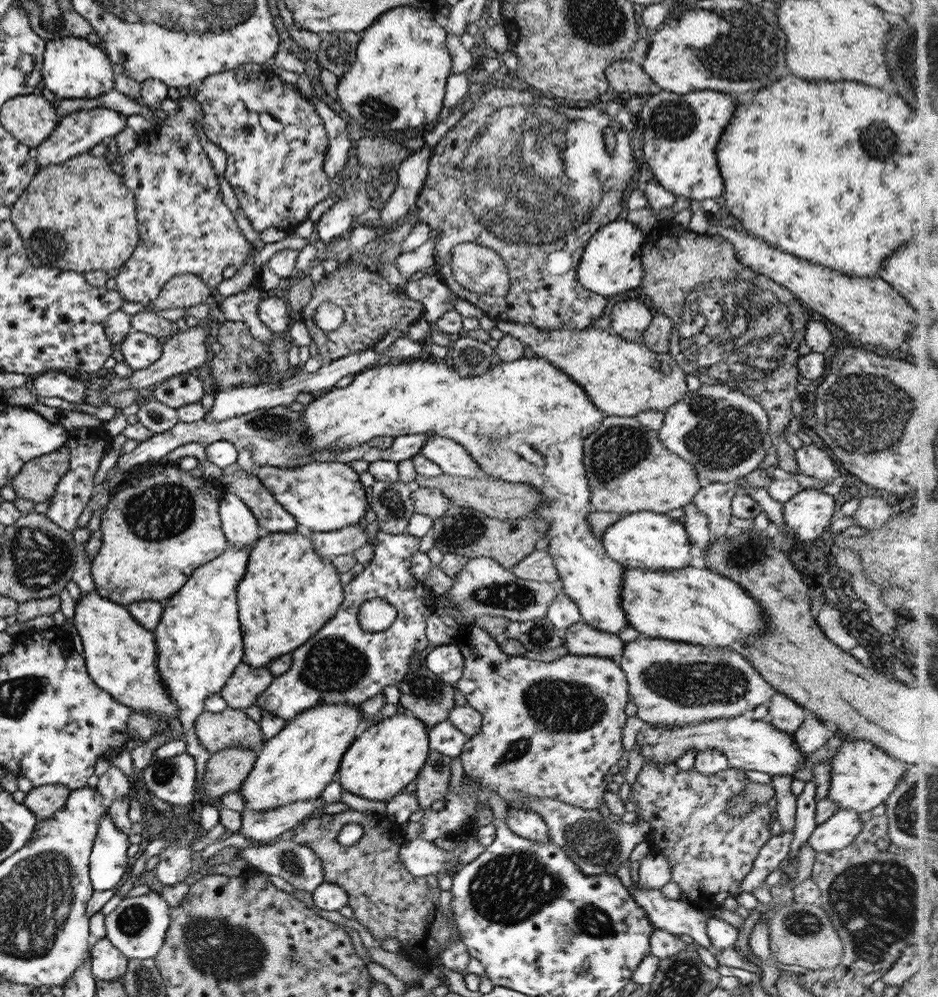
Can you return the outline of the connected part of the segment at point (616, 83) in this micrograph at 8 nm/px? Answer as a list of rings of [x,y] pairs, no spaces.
[[[629,58],[613,61],[604,70],[609,86],[618,94],[623,93],[626,97],[632,94],[651,95],[649,87],[655,83],[643,72],[641,65],[631,62]]]

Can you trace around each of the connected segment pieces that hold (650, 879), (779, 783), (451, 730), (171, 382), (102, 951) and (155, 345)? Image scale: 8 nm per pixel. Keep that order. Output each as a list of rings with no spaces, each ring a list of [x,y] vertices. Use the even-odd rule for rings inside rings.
[[[652,850],[640,860],[637,870],[637,884],[640,888],[660,889],[671,878],[668,860],[655,850]]]
[[[771,776],[774,789],[773,816],[779,821],[783,831],[794,827],[796,797],[790,791],[792,779],[789,776]]]
[[[447,719],[427,730],[430,751],[439,752],[448,757],[459,756],[466,741],[466,736],[459,732]]]
[[[188,372],[171,376],[152,387],[152,397],[174,409],[182,404],[199,402],[202,394],[201,380]]]
[[[105,937],[90,947],[91,977],[96,981],[120,981],[127,970],[128,958],[119,952]]]
[[[131,331],[122,338],[119,348],[125,364],[128,364],[134,371],[147,368],[159,359],[162,344],[148,334]]]

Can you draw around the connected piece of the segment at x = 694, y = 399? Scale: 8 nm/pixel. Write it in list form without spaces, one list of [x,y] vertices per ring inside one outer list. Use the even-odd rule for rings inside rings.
[[[701,383],[698,390],[685,392],[675,404],[666,408],[662,425],[656,433],[666,449],[686,460],[696,474],[709,480],[709,483],[733,483],[744,477],[748,472],[757,469],[757,465],[773,446],[768,431],[768,418],[763,407],[743,391],[719,383]]]

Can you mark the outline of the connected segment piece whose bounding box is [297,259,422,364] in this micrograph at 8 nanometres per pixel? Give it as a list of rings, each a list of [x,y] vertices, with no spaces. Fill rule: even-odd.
[[[346,259],[342,260],[342,264],[338,266],[333,272],[324,274],[322,279],[313,286],[311,297],[307,301],[307,304],[300,310],[297,318],[302,321],[307,328],[310,338],[313,344],[317,346],[317,353],[321,355],[323,364],[337,360],[343,356],[349,354],[361,352],[365,349],[371,349],[381,338],[389,332],[390,328],[399,329],[404,336],[407,327],[414,323],[422,316],[422,306],[416,300],[409,300],[404,294],[400,293],[394,295],[394,291],[389,287],[387,281],[380,277],[376,272],[365,270],[360,266],[353,266],[349,264]],[[331,301],[333,304],[342,308],[344,312],[343,322],[336,328],[335,331],[325,332],[315,326],[313,322],[314,308],[319,306],[321,302]]]

